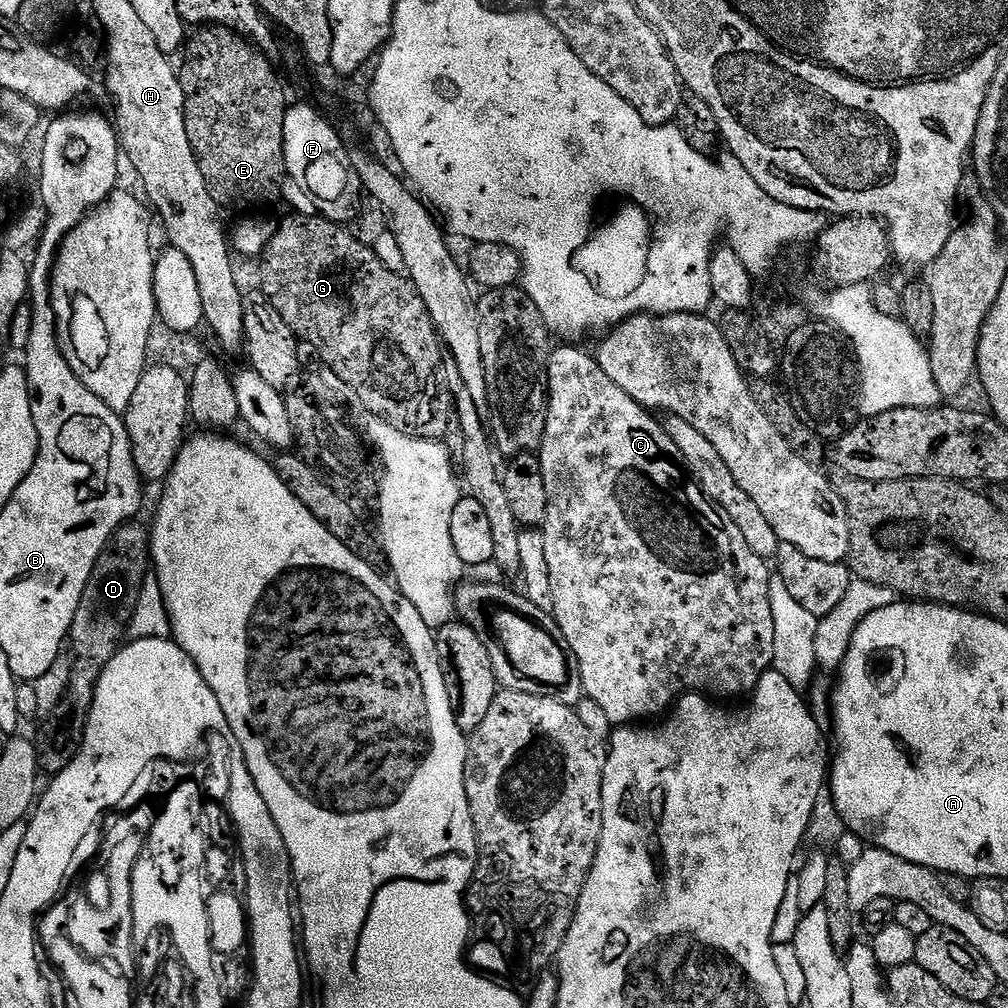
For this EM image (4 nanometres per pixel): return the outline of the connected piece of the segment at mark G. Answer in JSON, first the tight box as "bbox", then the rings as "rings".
{"bbox":[259,214,454,440],"rings":[[[288,214],[284,221],[279,221],[276,233],[270,238],[264,255],[259,261],[259,264],[261,263],[261,285],[259,284],[259,287],[262,289],[268,303],[274,306],[274,310],[278,310],[278,314],[282,314],[286,326],[290,326],[292,333],[300,340],[318,346],[318,354],[322,354],[324,359],[323,367],[325,369],[329,368],[333,372],[331,375],[337,381],[340,379],[342,383],[349,384],[356,391],[357,398],[364,403],[362,405],[363,411],[374,413],[375,416],[382,418],[390,426],[394,426],[394,430],[402,430],[402,434],[407,436],[416,436],[419,440],[440,440],[446,434],[447,423],[454,415],[454,401],[452,393],[442,383],[442,355],[440,356],[442,341],[436,332],[430,314],[426,310],[426,302],[422,302],[415,284],[408,279],[407,275],[391,272],[378,258],[375,247],[368,245],[367,248],[358,237],[351,236],[346,229],[348,228],[341,226],[339,223],[333,223],[320,214],[315,216]]]}

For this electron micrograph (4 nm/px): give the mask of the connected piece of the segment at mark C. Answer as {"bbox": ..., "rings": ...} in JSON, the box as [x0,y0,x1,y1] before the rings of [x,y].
{"bbox":[538,347,774,726],"rings":[[[553,347],[548,363],[546,434],[538,449],[548,499],[543,531],[547,569],[550,570],[550,590],[553,591],[551,614],[558,622],[562,634],[566,634],[570,650],[574,650],[578,658],[585,697],[602,706],[602,711],[606,713],[606,718],[610,718],[613,726],[632,726],[637,722],[651,721],[667,713],[681,696],[689,692],[699,692],[709,698],[747,697],[755,692],[765,672],[772,668],[774,658],[774,614],[770,610],[770,582],[773,573],[768,572],[769,561],[750,550],[738,526],[734,526],[732,519],[712,503],[708,493],[696,483],[682,450],[674,446],[674,438],[670,438],[663,423],[652,416],[655,415],[634,402],[634,398],[630,398],[630,394],[626,394],[622,386],[614,386],[614,382],[606,378],[606,370],[602,370],[591,351]]]}

